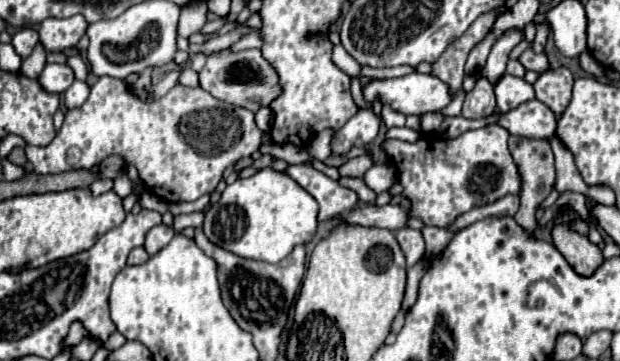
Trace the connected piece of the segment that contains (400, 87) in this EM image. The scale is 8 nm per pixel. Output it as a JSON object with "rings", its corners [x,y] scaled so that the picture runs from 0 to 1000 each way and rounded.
{"rings":[[[676,199],[647,216],[602,222],[592,244],[585,244],[585,266],[595,283],[602,283],[605,266],[615,266],[618,283],[631,288],[634,305],[650,310],[653,321],[708,310],[731,277],[731,260],[718,227],[705,211]]]}

